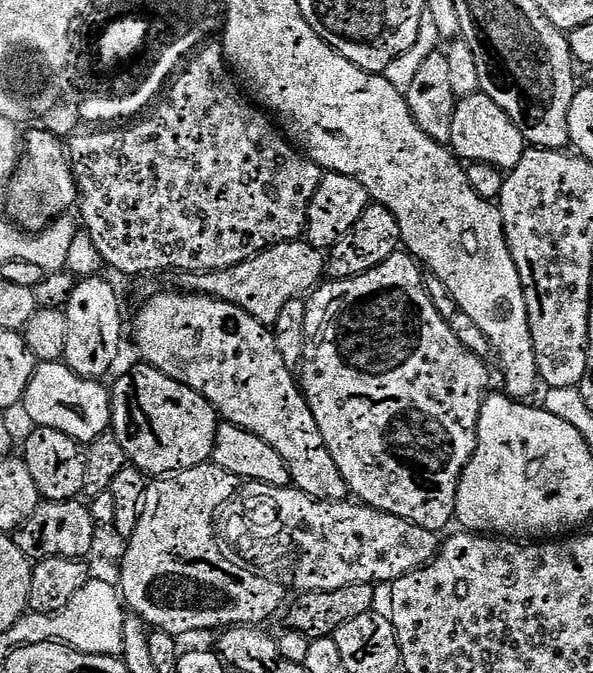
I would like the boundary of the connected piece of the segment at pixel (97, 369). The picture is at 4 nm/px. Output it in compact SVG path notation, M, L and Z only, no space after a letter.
M100 276L81 279L74 294L70 294L66 311L68 329L63 363L74 370L74 374L87 380L104 378L120 352L120 331L124 328L124 320L120 317L120 296L115 286Z

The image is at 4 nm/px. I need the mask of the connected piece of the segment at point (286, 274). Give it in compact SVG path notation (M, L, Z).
M301 238L285 244L275 244L265 252L221 272L185 275L183 287L197 294L230 302L246 310L258 323L272 326L275 325L278 314L282 314L282 306L286 306L286 302L301 299L305 294L311 293L325 276L325 253L309 244L307 239Z

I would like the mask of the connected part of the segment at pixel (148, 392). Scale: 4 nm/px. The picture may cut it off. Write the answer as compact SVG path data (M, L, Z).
M136 362L129 372L124 372L116 380L116 385L111 385L110 395L112 398L112 422L110 431L116 435L118 442L122 442L122 450L126 450L130 464L139 468L143 473L152 478L159 478L165 474L181 472L182 470L190 470L199 464L207 464L213 459L216 450L216 429L218 427L218 413L216 408L202 394L198 394L194 390L190 390L190 386L186 386L182 382L178 382L174 378L170 378L166 374L159 372L157 368L143 362Z

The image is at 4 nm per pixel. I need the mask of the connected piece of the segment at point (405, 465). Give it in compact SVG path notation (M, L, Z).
M397 250L393 256L386 258L384 264L366 274L349 280L328 280L321 283L306 300L306 350L298 369L298 383L303 391L304 401L314 414L314 422L318 422L324 444L330 450L330 458L334 458L334 466L338 466L349 493L369 508L377 508L380 512L409 520L412 524L440 534L448 523L453 523L460 475L476 449L476 431L480 407L483 406L486 395L484 387L488 384L488 368L481 357L468 350L455 337L445 313L436 309L435 302L423 288L424 280L420 277L420 272L422 273L421 265L407 251Z

